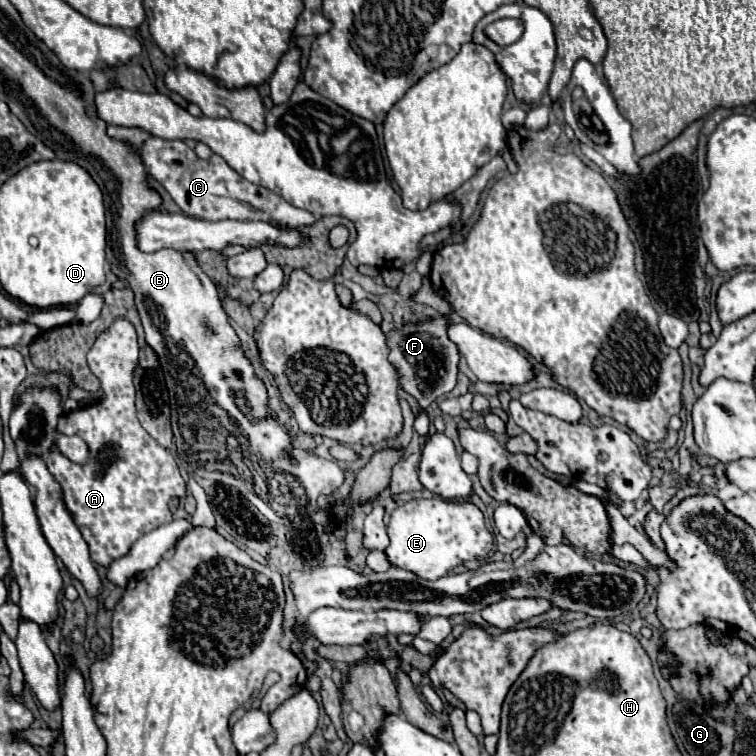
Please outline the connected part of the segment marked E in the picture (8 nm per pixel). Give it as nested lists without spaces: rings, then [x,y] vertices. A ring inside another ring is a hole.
[[[414,499],[394,509],[388,523],[390,545],[386,547],[388,561],[408,569],[422,579],[438,579],[464,561],[484,561],[492,551],[492,533],[484,523],[482,511],[470,501],[444,499]]]

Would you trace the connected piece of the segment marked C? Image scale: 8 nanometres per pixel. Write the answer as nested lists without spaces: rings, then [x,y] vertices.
[[[150,137],[140,149],[142,161],[148,173],[172,195],[176,205],[184,215],[222,221],[222,219],[252,219],[252,221],[276,221],[288,227],[302,227],[316,221],[308,211],[292,207],[282,197],[266,187],[258,187],[244,177],[240,177],[222,157],[212,155],[208,161],[196,157],[196,153],[184,141],[168,141],[160,137]]]

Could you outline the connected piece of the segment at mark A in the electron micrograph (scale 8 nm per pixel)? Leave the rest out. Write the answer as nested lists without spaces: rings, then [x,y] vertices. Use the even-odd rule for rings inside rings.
[[[120,317],[110,325],[106,333],[102,333],[92,349],[88,351],[88,365],[92,373],[100,379],[102,383],[102,401],[64,413],[58,421],[58,429],[66,435],[78,435],[86,441],[90,449],[90,459],[86,463],[72,463],[66,461],[60,453],[52,451],[50,453],[50,463],[48,469],[52,477],[58,481],[62,489],[62,501],[66,509],[70,511],[76,527],[80,529],[82,537],[86,539],[90,547],[90,559],[102,567],[110,567],[112,561],[124,557],[134,541],[142,537],[144,533],[156,529],[162,523],[168,523],[172,519],[172,513],[168,509],[168,501],[172,497],[184,497],[186,495],[186,483],[180,475],[180,469],[172,457],[170,451],[160,447],[156,439],[152,439],[146,429],[140,425],[136,417],[136,389],[134,389],[134,369],[138,367],[138,335],[134,325],[126,321],[126,317]]]

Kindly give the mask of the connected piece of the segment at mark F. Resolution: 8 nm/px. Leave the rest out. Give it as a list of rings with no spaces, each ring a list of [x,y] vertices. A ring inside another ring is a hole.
[[[438,315],[424,323],[406,323],[400,329],[392,329],[386,333],[386,345],[390,349],[388,357],[398,373],[400,387],[410,397],[414,397],[420,407],[420,413],[416,415],[414,421],[414,429],[420,435],[428,435],[430,423],[426,423],[426,409],[430,407],[430,403],[450,393],[458,381],[460,353],[458,353],[458,345],[454,345],[448,337],[448,325],[450,325],[450,317]]]

